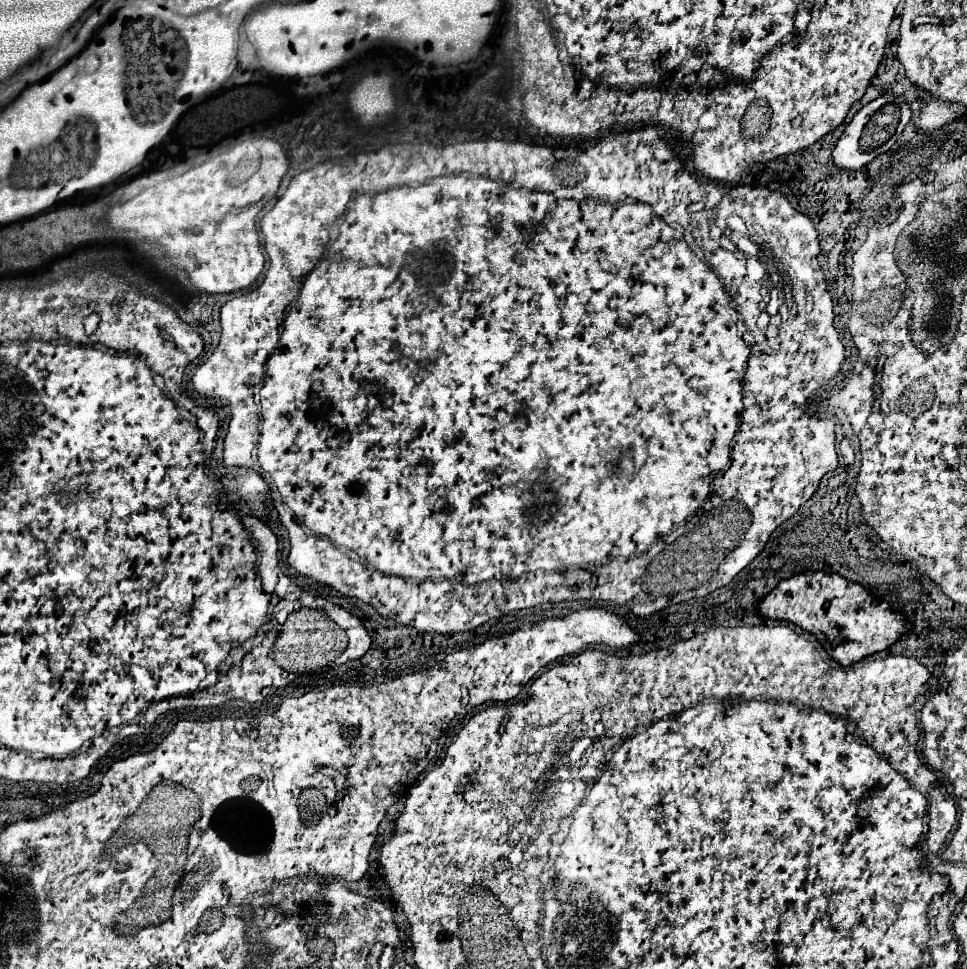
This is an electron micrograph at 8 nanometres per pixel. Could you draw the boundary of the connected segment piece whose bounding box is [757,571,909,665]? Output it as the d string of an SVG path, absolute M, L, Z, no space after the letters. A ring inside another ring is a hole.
M803 571L783 579L769 595L757 603L763 617L795 623L813 633L821 645L831 649L831 657L841 665L851 665L871 653L887 649L909 629L901 615L895 615L885 601L877 601L865 587L847 581L837 573Z

